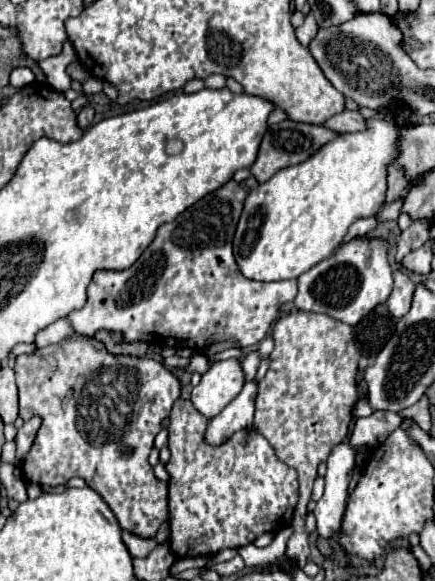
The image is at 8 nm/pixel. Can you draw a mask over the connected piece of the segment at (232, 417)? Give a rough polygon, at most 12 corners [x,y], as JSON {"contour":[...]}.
{"contour":[[257,381],[209,421],[205,441],[219,445],[235,431],[251,427]]}

